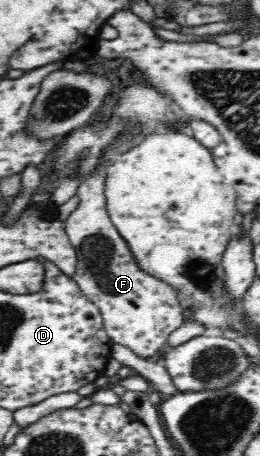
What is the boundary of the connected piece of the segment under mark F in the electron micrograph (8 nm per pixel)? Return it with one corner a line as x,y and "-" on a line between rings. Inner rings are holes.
96,170
88,180
80,183
79,205
64,224
77,256
72,278
86,298
99,308
112,342
128,347
143,359
158,359
168,336
184,322
177,292
138,268
126,241
110,220
104,194
105,176
106,170

